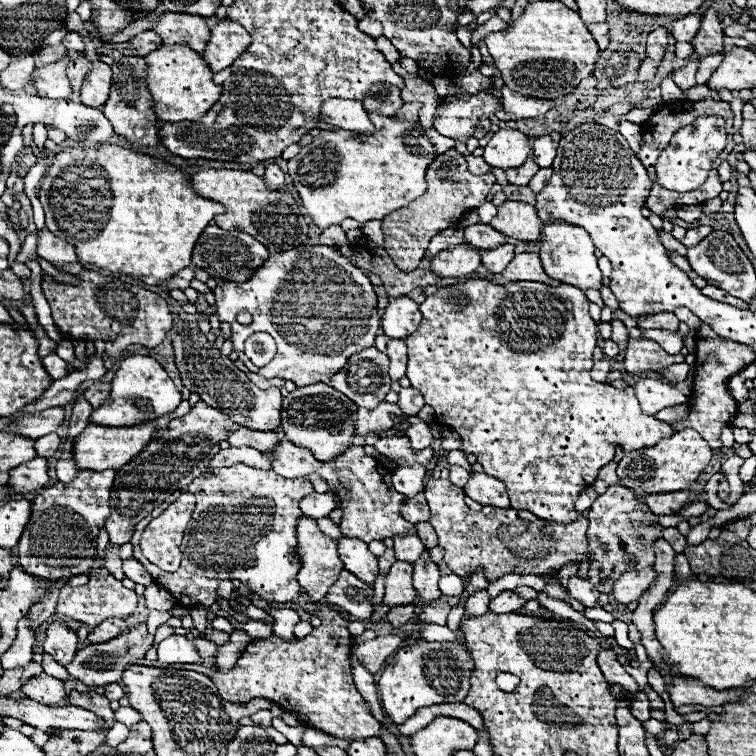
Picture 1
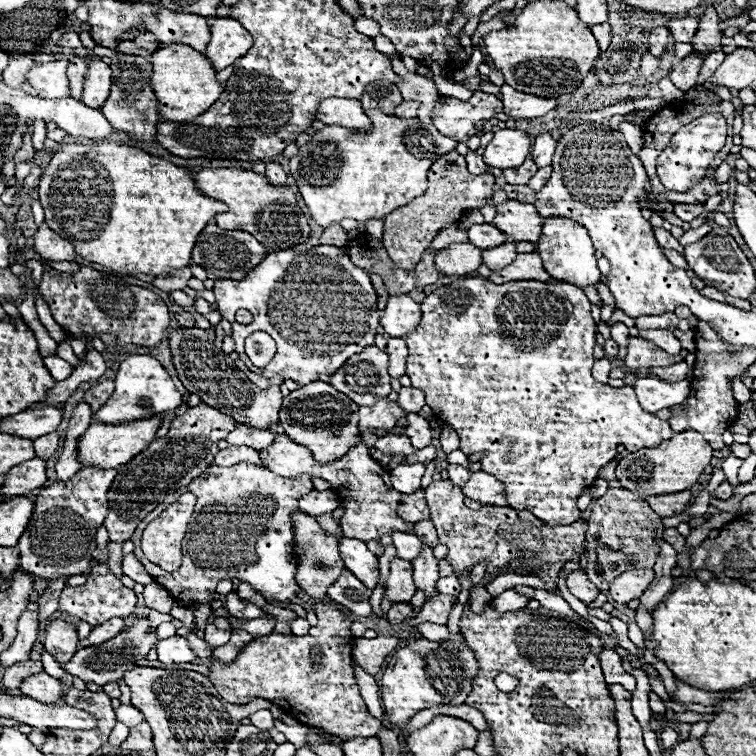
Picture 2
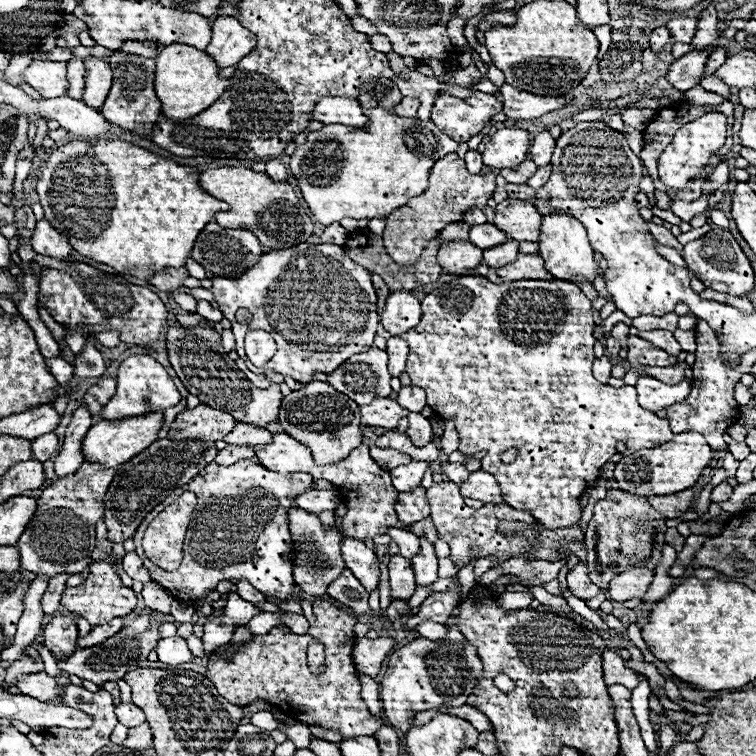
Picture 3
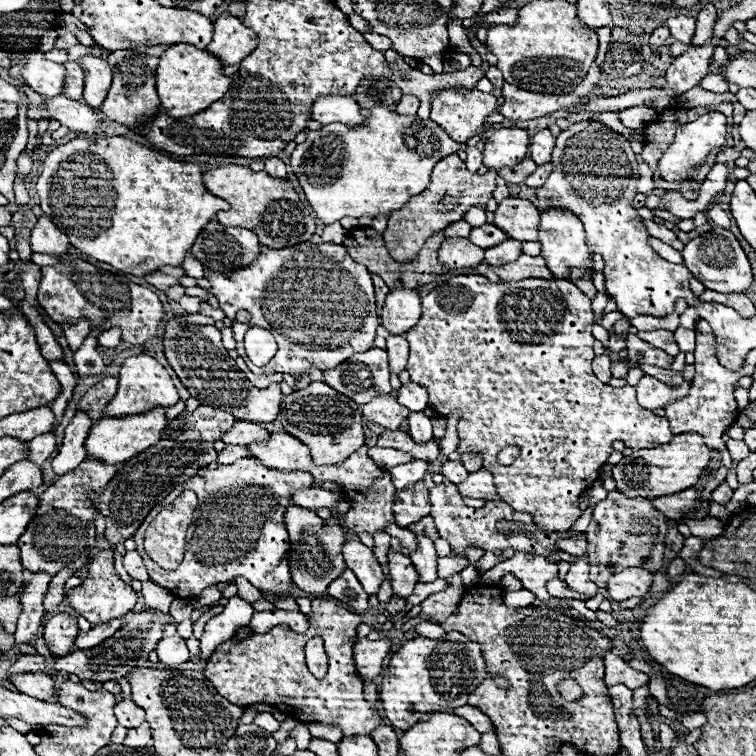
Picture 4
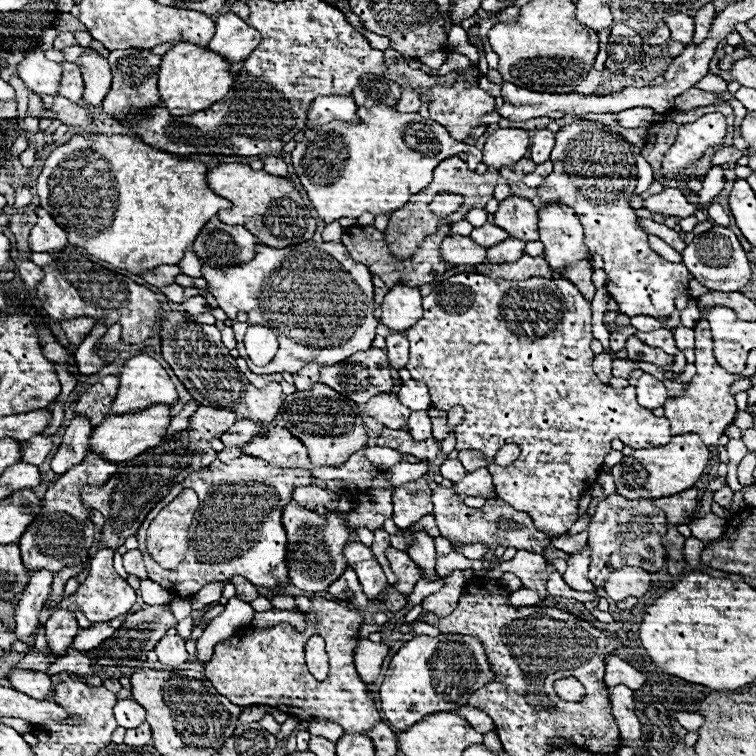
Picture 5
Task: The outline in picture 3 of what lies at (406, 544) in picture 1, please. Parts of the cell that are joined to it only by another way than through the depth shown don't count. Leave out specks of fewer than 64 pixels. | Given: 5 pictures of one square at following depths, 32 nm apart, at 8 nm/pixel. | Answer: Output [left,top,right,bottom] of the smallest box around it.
[388,528,420,558]

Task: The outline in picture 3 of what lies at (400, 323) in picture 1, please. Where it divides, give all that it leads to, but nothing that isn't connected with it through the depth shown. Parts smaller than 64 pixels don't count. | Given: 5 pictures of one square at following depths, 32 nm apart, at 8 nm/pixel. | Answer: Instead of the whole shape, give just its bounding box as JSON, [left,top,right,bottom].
[380,292,422,336]

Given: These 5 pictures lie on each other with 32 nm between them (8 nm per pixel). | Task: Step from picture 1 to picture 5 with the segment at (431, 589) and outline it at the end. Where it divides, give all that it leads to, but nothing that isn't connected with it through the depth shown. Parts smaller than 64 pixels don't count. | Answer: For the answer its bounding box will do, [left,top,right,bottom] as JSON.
[408,532,436,580]

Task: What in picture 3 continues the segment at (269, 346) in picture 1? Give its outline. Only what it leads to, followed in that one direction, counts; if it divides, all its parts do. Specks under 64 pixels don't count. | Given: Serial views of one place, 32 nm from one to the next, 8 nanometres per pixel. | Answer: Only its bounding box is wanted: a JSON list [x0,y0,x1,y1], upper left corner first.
[246,330,276,368]

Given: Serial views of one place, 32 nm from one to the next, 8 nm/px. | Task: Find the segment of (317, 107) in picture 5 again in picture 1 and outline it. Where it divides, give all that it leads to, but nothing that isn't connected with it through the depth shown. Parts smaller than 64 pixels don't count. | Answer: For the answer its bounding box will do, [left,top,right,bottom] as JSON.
[322,98,374,136]

